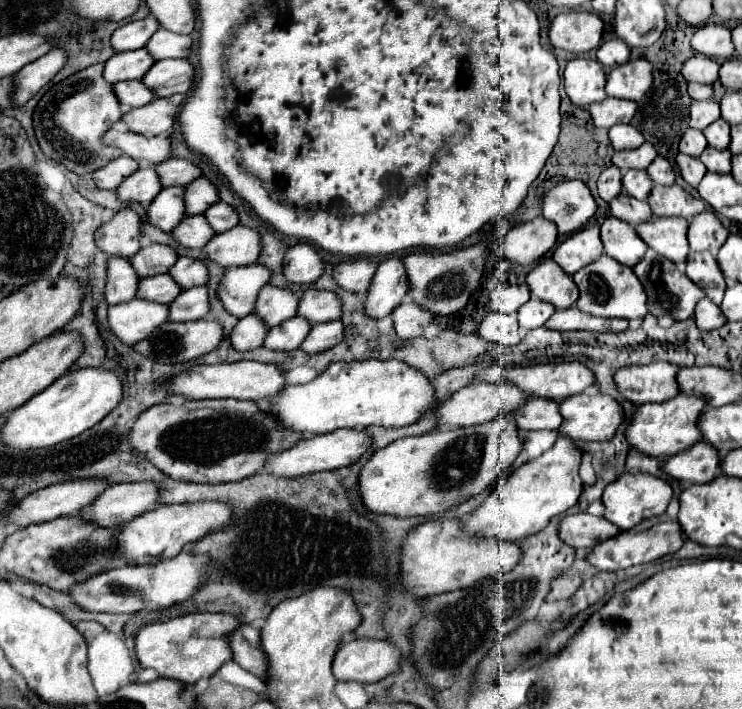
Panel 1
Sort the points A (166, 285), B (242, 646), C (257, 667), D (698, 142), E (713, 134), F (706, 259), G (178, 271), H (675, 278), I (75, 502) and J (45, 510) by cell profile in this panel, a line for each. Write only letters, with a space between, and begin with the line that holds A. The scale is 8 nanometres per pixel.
A
B C
D
E
F
G
H
I J

